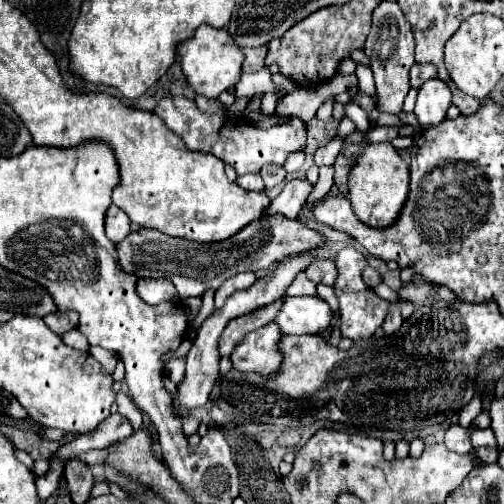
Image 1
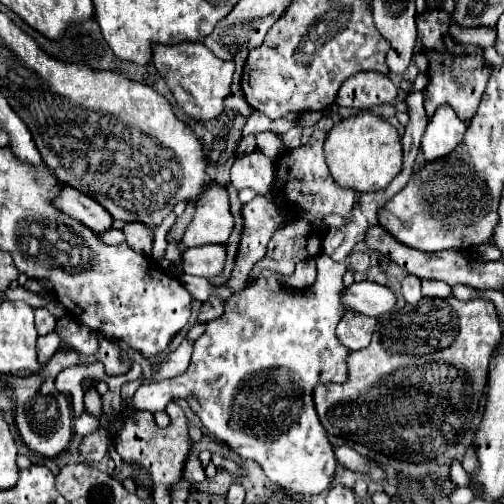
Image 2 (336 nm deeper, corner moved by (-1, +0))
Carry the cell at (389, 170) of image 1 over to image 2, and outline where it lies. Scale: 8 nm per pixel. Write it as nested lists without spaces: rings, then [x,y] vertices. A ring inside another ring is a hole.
[[[370,113],[338,121],[326,137],[324,151],[336,183],[342,187],[350,187],[358,193],[386,189],[402,169],[402,143],[396,127]]]

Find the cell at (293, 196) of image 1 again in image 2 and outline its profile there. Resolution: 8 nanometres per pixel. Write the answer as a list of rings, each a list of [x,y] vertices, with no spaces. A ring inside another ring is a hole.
[[[204,245],[184,251],[184,273],[196,277],[218,277],[224,271],[226,245]]]

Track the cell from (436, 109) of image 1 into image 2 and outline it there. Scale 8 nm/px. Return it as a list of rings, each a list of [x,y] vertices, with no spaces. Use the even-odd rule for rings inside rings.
[[[440,105],[430,117],[428,127],[422,137],[422,151],[426,161],[440,159],[456,149],[462,141],[466,125],[456,117],[456,111],[450,105]]]

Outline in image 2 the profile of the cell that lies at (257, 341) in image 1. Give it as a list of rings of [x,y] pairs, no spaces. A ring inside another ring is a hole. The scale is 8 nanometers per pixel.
[[[320,253],[316,257],[318,275],[314,285],[306,289],[288,289],[276,277],[258,277],[240,293],[234,293],[224,307],[224,313],[206,325],[206,333],[196,339],[190,367],[180,377],[162,383],[142,385],[132,397],[138,409],[160,411],[172,399],[186,399],[192,411],[200,417],[210,435],[228,443],[240,457],[254,459],[264,469],[266,477],[284,491],[300,495],[318,495],[330,489],[336,477],[336,459],[328,433],[316,415],[312,389],[316,383],[342,383],[346,379],[348,349],[336,339],[334,329],[342,319],[340,295],[346,287],[342,277],[348,271],[344,263],[332,261]]]

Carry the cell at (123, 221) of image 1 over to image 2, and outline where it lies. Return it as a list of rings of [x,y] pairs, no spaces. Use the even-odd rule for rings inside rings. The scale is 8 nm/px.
[[[64,187],[64,191],[56,197],[54,203],[58,209],[62,209],[70,217],[82,221],[84,225],[88,225],[96,233],[104,233],[112,227],[112,221],[114,221],[112,215],[108,215],[106,209],[98,201],[80,193],[78,189]]]

